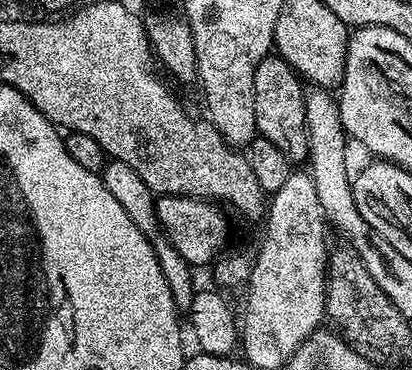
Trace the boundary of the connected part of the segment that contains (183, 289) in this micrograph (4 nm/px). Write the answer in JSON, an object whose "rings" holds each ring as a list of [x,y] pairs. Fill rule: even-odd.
{"rings":[[[112,160],[106,161],[105,169],[101,171],[100,176],[107,192],[111,192],[111,196],[115,196],[115,200],[119,200],[119,204],[123,204],[123,212],[127,212],[127,216],[131,216],[135,228],[139,228],[139,232],[143,232],[143,236],[152,241],[153,251],[159,260],[159,268],[163,268],[163,276],[167,276],[167,284],[171,288],[171,296],[175,300],[178,311],[188,311],[189,305],[193,303],[195,293],[194,271],[189,263],[183,260],[183,256],[179,256],[179,252],[175,250],[172,242],[162,234],[161,225],[157,219],[155,195],[149,191],[147,184],[143,184],[141,177],[135,173],[135,168],[130,168],[128,164]]]}

